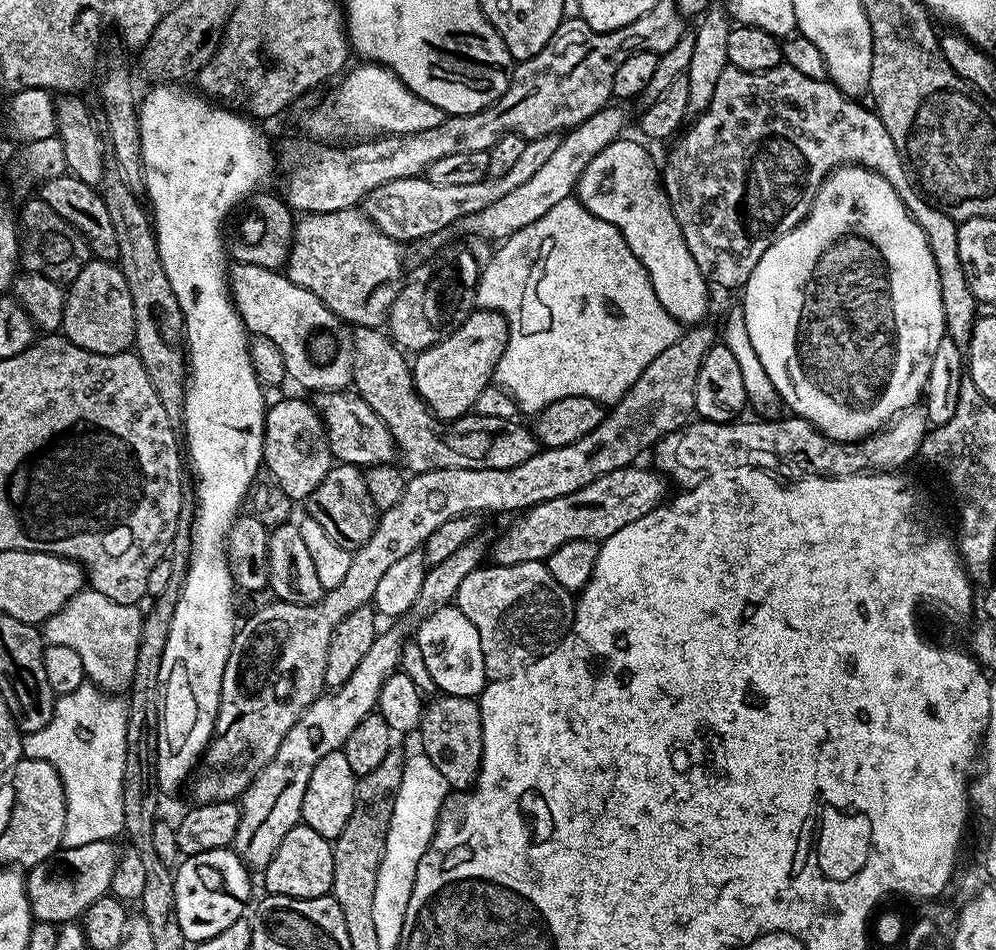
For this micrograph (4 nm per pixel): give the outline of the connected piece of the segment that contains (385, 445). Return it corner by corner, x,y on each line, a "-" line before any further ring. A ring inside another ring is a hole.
324,390
314,400
314,407
324,420
328,445
333,457
342,464
355,464
367,470
373,464
390,464
397,459
396,440
386,422
370,410
370,406
352,390

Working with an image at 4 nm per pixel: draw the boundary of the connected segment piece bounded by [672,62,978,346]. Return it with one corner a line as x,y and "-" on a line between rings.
782,62
777,68
771,68
765,72
747,72
731,66
724,68
722,70
722,78
718,78
718,86
714,86
714,98
710,98
707,108
695,117
696,121
693,119
683,129
682,135
675,141
675,144
677,143
676,152
680,155
680,161
676,164
677,192
676,196
674,192
672,213
676,216
678,226
682,230
682,238
686,238
686,246
690,246
690,254
694,254
694,262
698,262
698,266
704,271
705,277
713,285
721,284
724,288
739,289
750,278
754,266
758,266
758,258
762,258
762,254
766,254
766,250
770,250
772,243
782,234
794,230
794,226
798,226
803,222
824,179
831,172
835,172
836,169
842,168
846,164
858,164
861,168
868,168
872,172
877,172
882,178
886,178
886,182
890,182
890,186
894,186
898,198
902,198
902,202
906,206
906,210
914,218
914,222
918,222
918,226
922,226
926,238
930,242
930,250
934,254
934,262
938,266
938,278
942,286
942,310
944,311
946,334
955,344
967,346
972,337
972,327
978,315
978,309
976,309
978,301
975,294
970,290
970,282
966,282
966,274
962,270
962,262
958,258
957,221
945,214
942,209
936,207
935,203
929,202
921,195
913,177
908,171
907,163
902,155
902,149
894,142
894,138
890,138
890,130
886,130
886,126
880,120
879,115
871,107
868,107
869,109
863,108
860,103
859,99
845,96
835,84
828,80
806,78
806,74
801,74
799,70
794,70
787,62

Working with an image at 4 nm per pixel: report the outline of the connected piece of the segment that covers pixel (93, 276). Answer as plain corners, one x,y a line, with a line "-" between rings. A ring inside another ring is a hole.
89,259
86,266
67,285
64,297
64,322
62,334
74,346
90,350
94,354
113,356
129,351
135,338
134,302
130,286
119,263
110,260

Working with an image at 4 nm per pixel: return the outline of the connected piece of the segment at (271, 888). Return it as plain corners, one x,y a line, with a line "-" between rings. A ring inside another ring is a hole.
306,823
292,827
290,834
282,838
282,846
268,860
262,869
264,876
264,892
274,896
289,896
299,900
309,900
331,893
334,882
333,845
318,830
310,830

